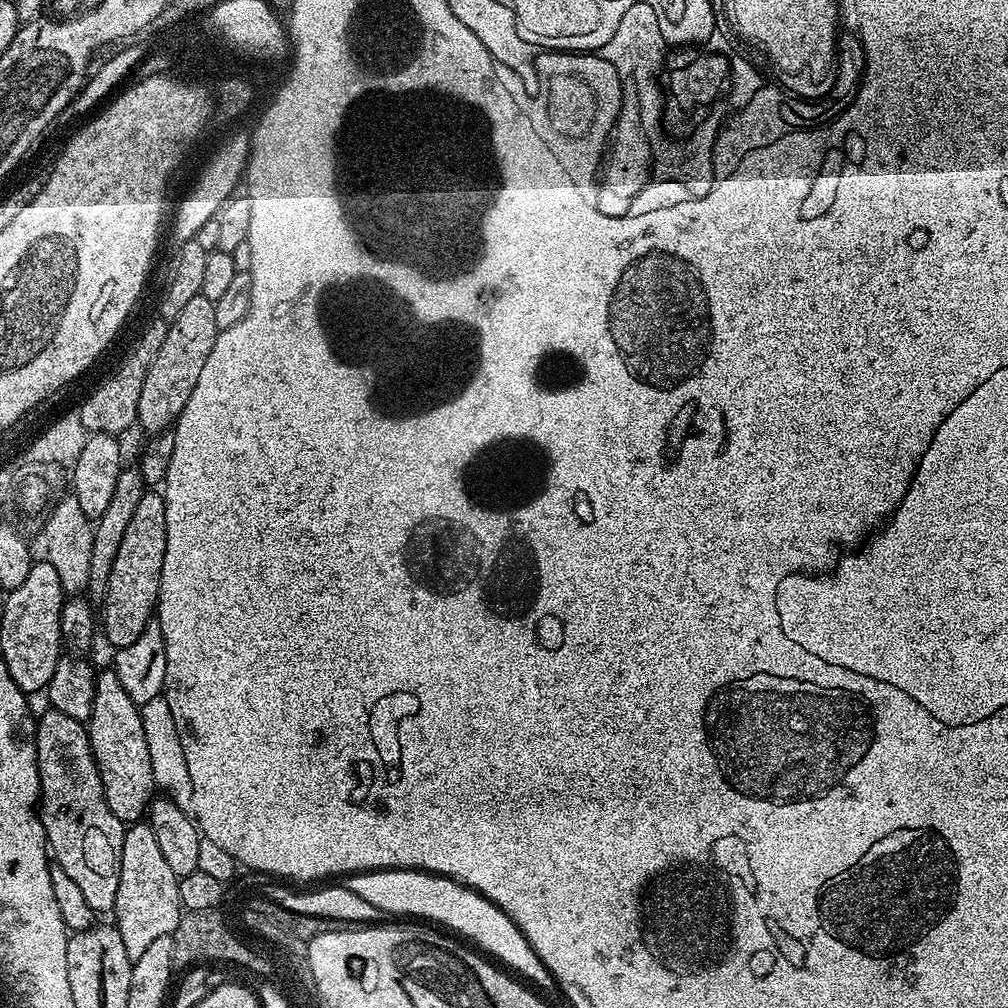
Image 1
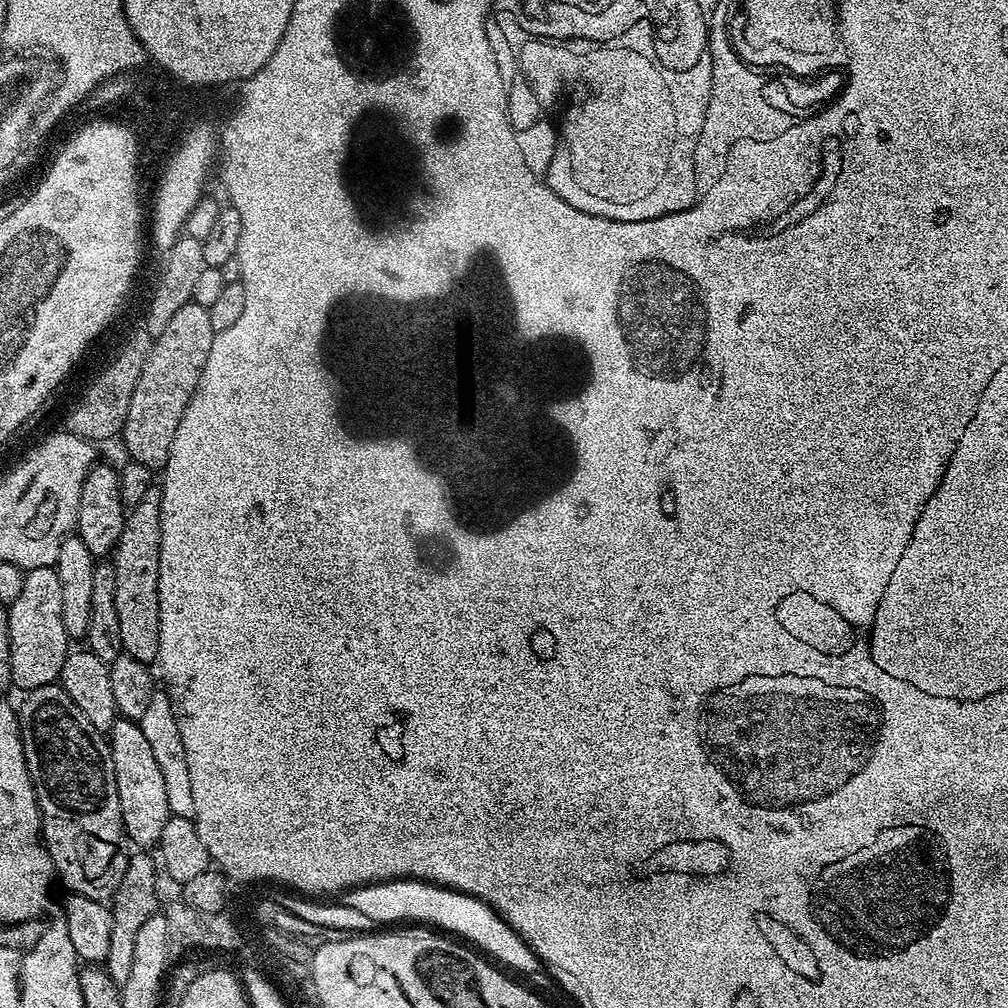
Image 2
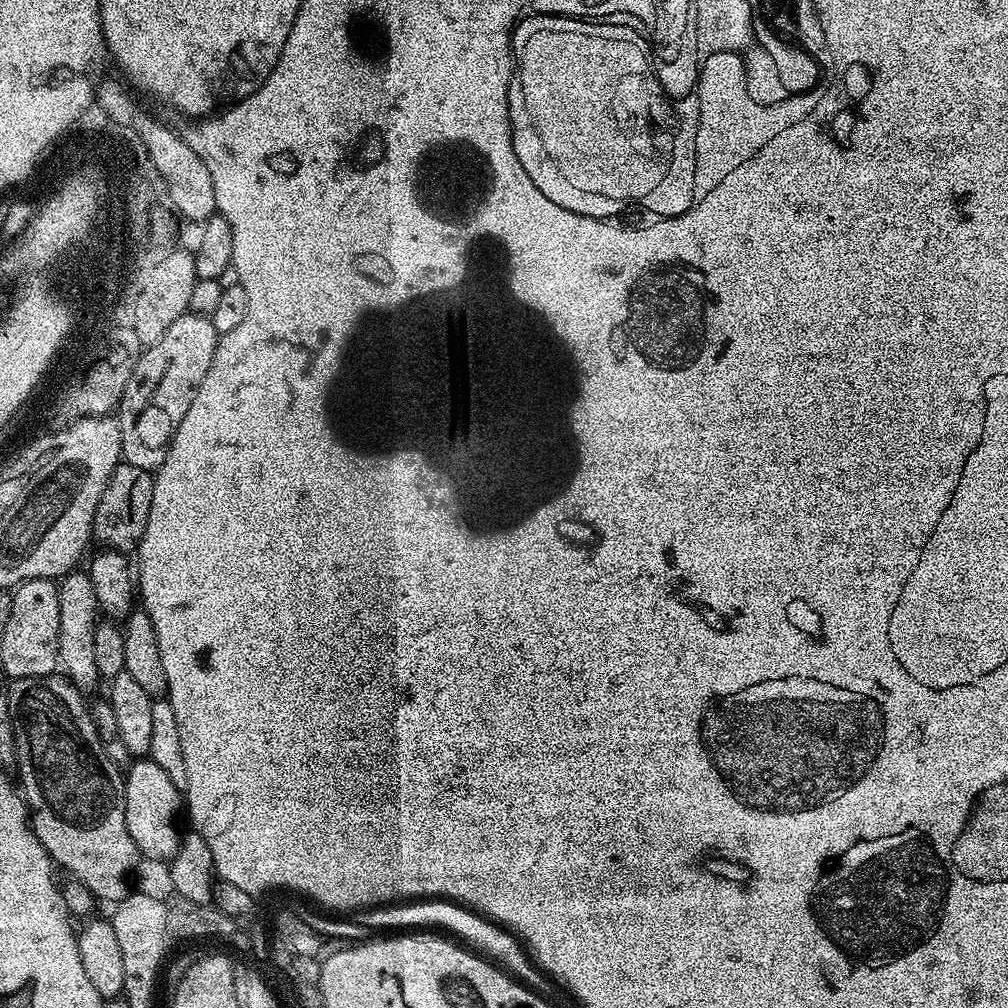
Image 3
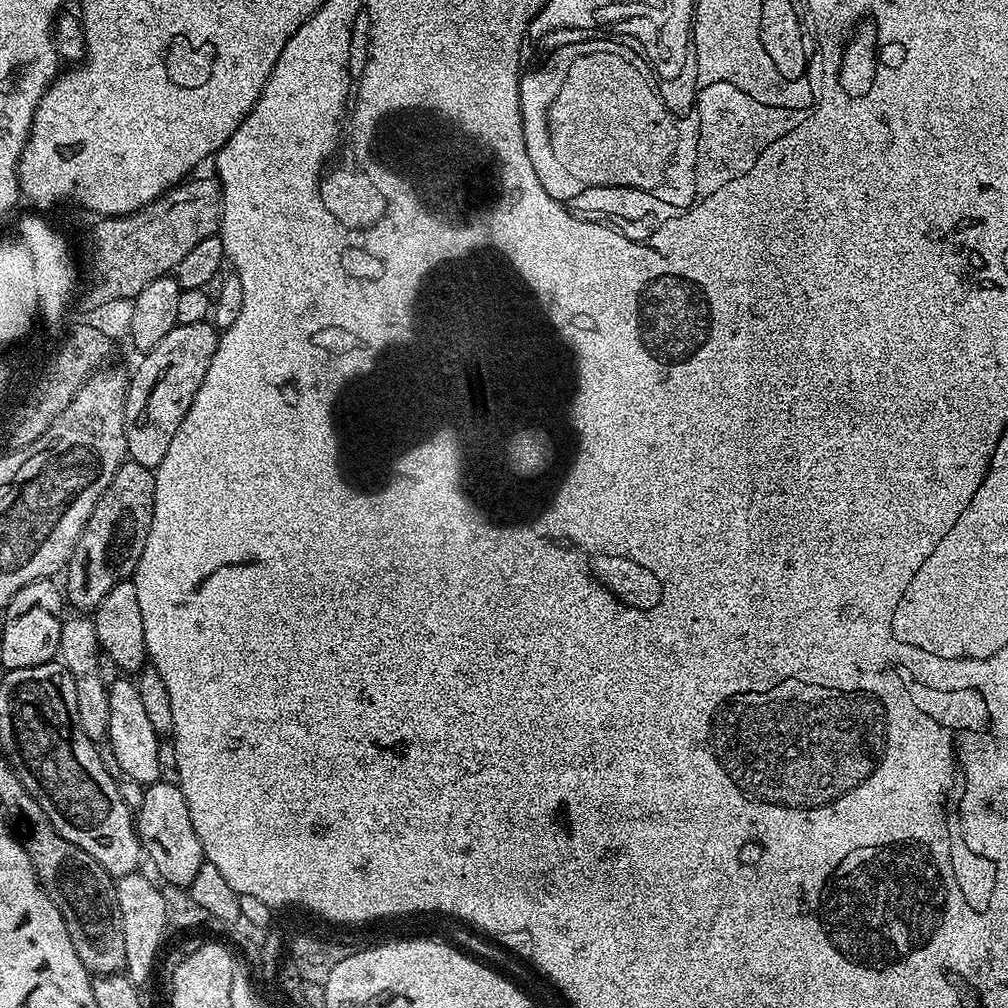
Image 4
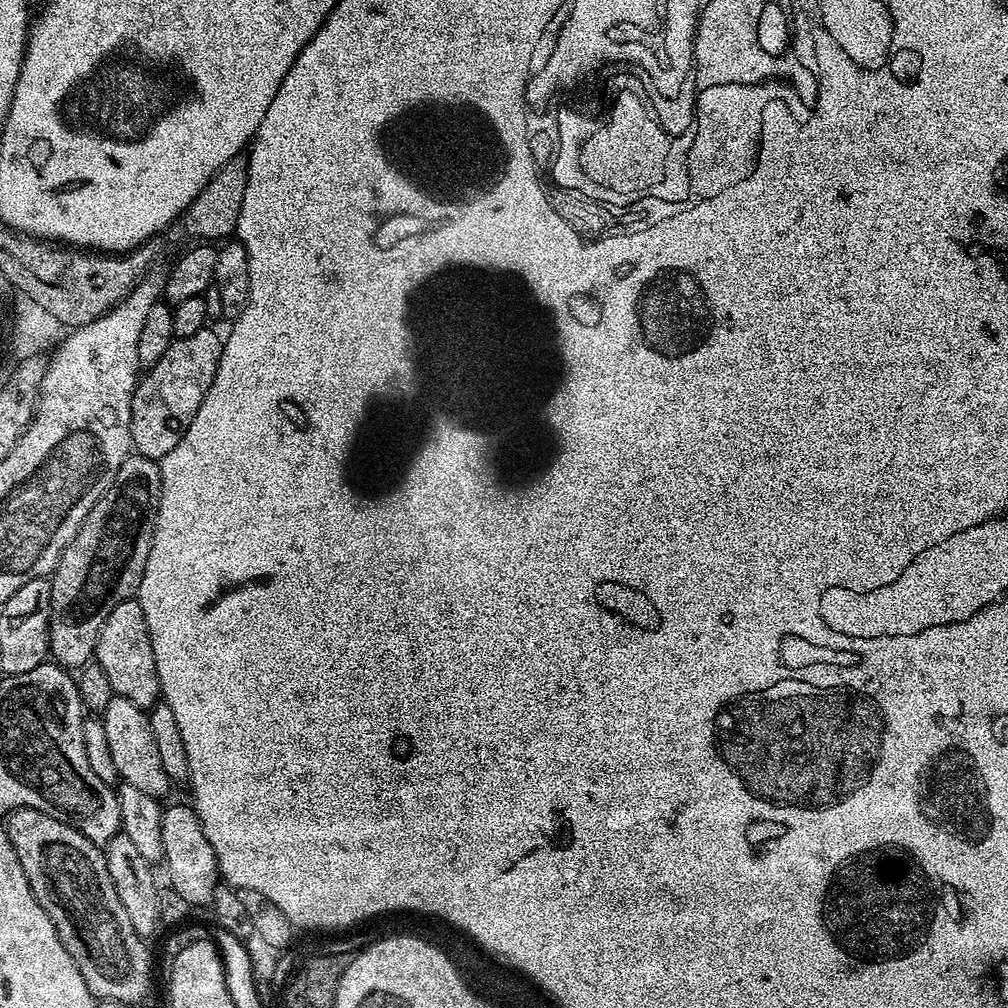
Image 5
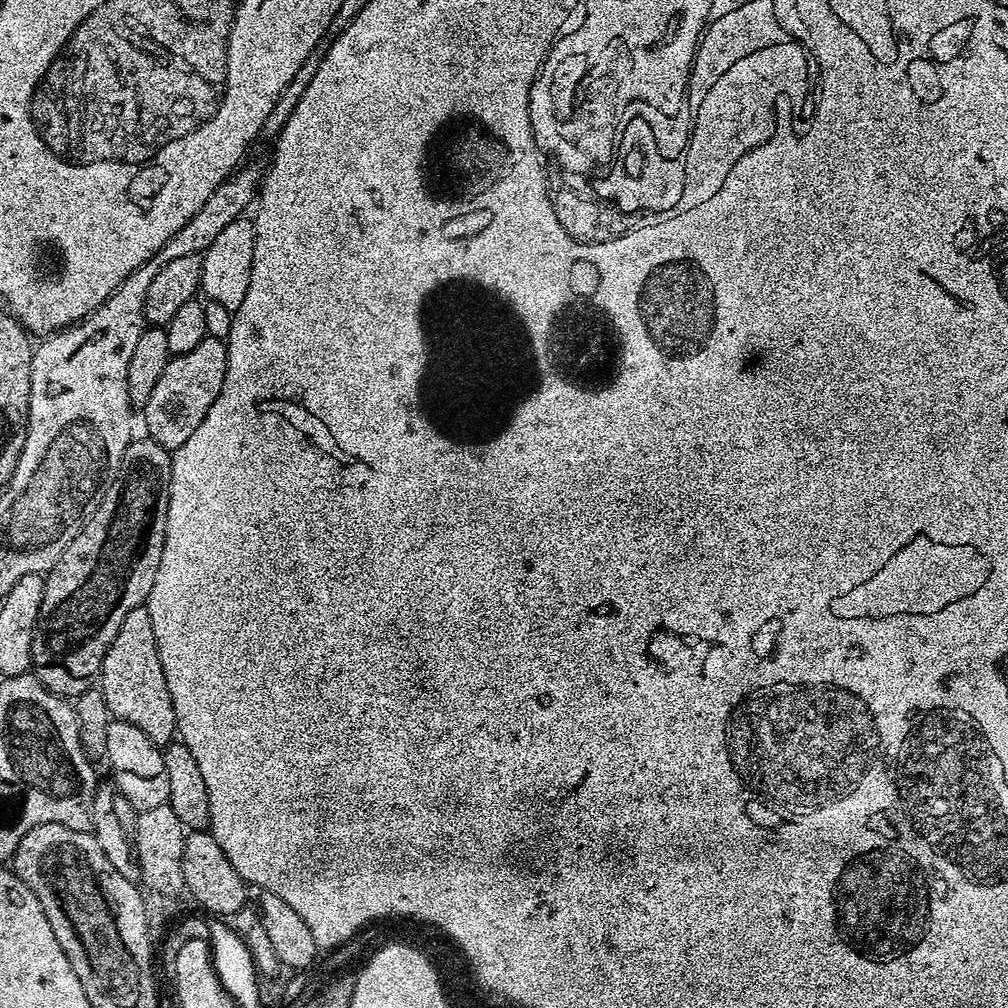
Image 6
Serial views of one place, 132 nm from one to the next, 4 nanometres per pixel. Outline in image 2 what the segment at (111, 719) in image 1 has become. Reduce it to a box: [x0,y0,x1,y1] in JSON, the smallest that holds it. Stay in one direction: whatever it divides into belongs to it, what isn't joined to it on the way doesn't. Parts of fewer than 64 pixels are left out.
[106,718,173,849]

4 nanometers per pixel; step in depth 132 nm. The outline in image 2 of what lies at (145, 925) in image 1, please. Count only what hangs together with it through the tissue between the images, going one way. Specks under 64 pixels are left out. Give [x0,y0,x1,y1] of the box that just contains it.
[106,850,158,986]

